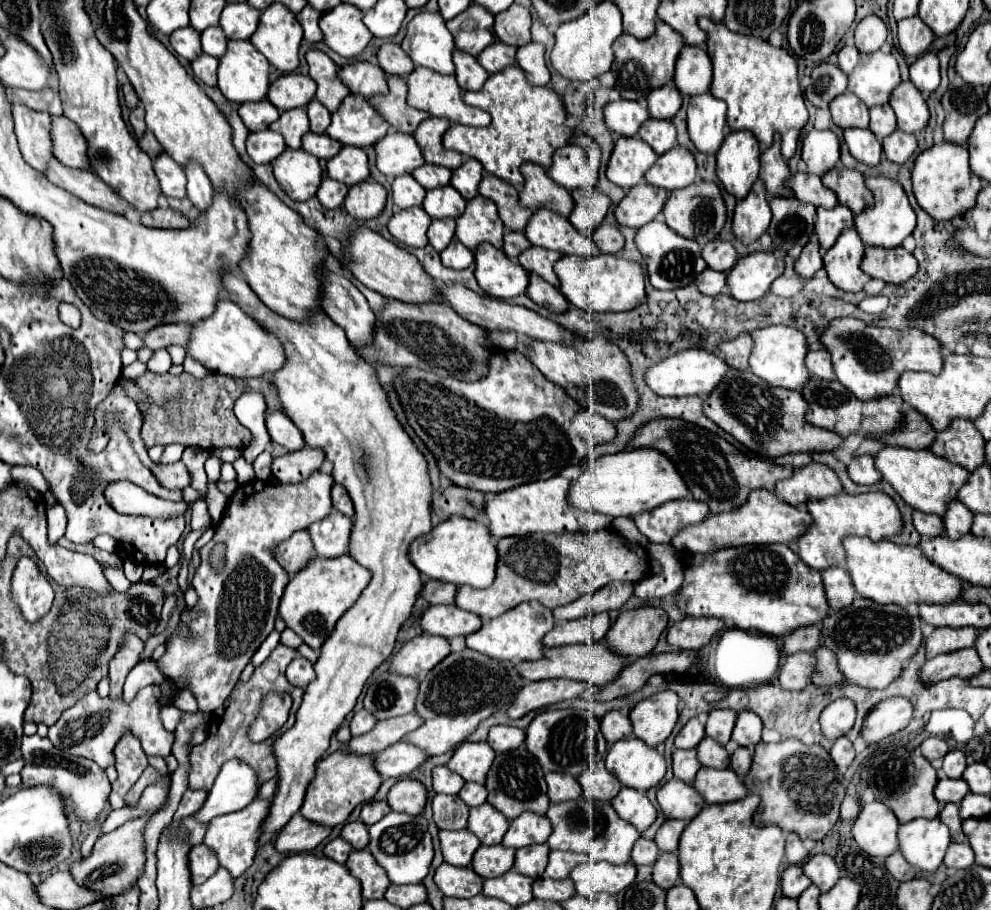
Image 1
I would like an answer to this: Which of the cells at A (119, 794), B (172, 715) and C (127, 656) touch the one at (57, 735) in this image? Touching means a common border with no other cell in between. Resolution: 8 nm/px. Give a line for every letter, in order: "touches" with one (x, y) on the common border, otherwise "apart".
A: touches (135, 737)
B: touches (162, 722)
C: touches (115, 698)

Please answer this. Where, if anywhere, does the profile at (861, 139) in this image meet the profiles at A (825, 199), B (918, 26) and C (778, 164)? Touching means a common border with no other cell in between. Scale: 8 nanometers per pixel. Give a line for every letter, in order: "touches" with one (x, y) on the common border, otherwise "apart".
A: apart
B: apart
C: apart

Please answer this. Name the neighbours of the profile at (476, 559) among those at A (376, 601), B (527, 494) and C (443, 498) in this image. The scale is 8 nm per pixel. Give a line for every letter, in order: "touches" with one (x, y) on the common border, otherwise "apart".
A: touches (410, 557)
B: touches (489, 531)
C: touches (463, 516)

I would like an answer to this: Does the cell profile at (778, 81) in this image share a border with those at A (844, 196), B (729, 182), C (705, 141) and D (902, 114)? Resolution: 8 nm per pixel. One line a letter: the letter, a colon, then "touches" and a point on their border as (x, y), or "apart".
A: apart
B: touches (750, 132)
C: touches (725, 105)
D: apart

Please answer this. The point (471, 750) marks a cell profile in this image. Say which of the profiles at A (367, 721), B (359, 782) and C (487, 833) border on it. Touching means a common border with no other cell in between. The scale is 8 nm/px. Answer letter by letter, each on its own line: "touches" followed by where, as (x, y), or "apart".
A: apart
B: apart
C: apart

